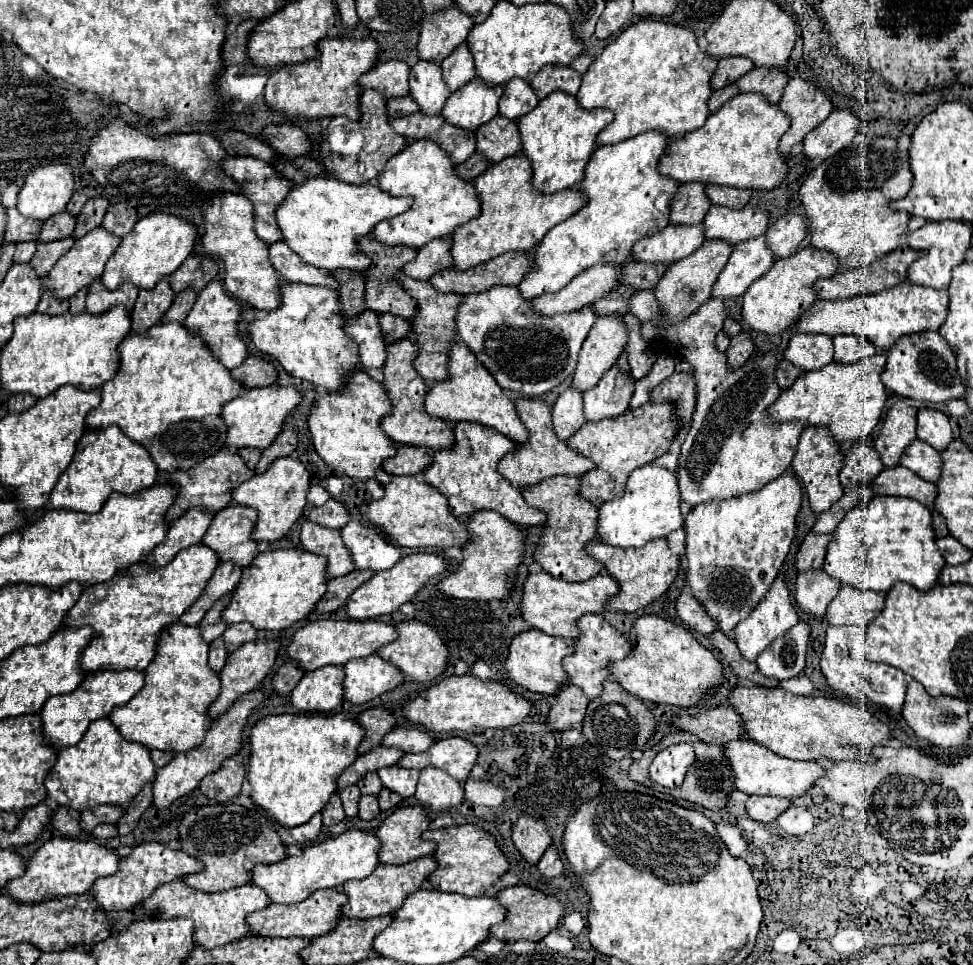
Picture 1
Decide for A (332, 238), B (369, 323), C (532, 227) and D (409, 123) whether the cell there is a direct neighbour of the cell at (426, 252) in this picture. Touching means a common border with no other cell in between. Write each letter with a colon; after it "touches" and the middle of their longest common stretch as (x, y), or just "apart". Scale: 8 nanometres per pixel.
A: apart
B: apart
C: touches (451, 250)
D: apart

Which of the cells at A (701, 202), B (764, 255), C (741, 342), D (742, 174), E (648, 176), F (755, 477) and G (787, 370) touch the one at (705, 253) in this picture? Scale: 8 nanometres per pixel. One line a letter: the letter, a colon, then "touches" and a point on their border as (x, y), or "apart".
A: apart
B: touches (721, 270)
C: apart
D: apart
E: apart
F: touches (680, 319)
G: apart

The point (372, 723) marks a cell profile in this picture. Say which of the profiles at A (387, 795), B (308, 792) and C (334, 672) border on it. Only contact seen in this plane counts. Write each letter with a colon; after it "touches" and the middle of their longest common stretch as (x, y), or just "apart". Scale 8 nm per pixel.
A: apart
B: touches (363, 736)
C: apart

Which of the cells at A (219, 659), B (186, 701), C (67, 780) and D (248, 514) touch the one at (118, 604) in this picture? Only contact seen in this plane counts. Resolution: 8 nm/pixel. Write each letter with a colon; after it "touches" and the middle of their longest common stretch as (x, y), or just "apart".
A: apart
B: touches (158, 643)
C: apart
D: touches (213, 550)

